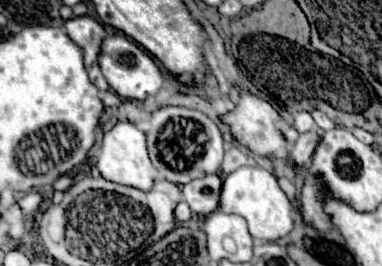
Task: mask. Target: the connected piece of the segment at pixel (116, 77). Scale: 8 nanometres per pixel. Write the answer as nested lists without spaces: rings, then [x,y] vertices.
[[[113,33],[103,39],[97,61],[99,61],[99,67],[105,75],[105,79],[111,85],[111,89],[125,99],[143,101],[147,97],[153,97],[163,85],[163,75],[161,75],[157,63],[133,39],[129,39],[123,33]]]

